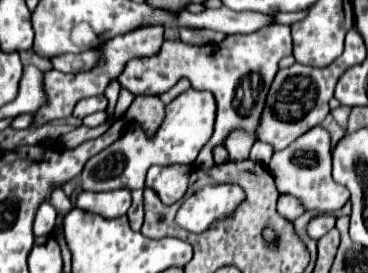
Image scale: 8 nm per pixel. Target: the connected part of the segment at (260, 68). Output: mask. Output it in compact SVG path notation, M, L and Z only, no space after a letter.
M267 25L259 31L245 35L227 35L221 43L207 45L189 45L183 41L165 39L161 53L157 57L145 57L131 61L119 77L121 89L131 91L133 95L161 95L169 91L179 79L189 79L191 87L197 91L211 91L217 103L215 117L215 133L209 139L209 145L201 149L195 167L209 169L213 165L211 149L221 145L221 137L231 133L241 125L243 129L255 133L257 121L261 117L261 109L265 105L265 97L269 85L277 73L277 63L285 55L291 55L291 31L289 25Z

